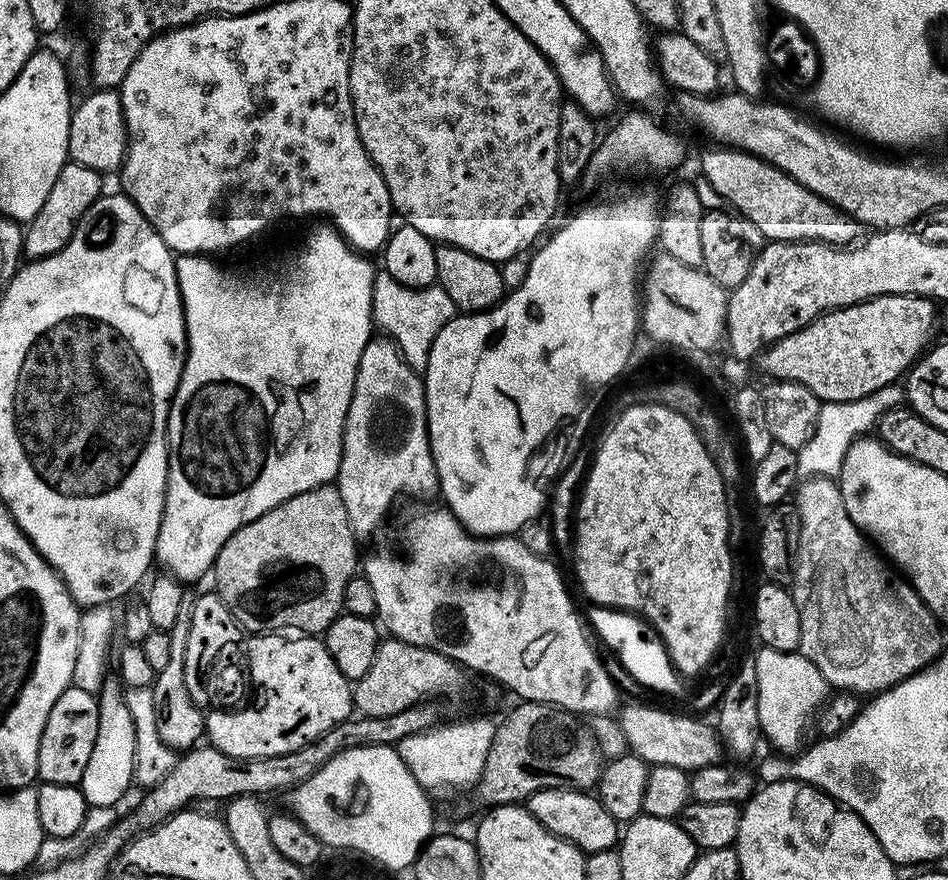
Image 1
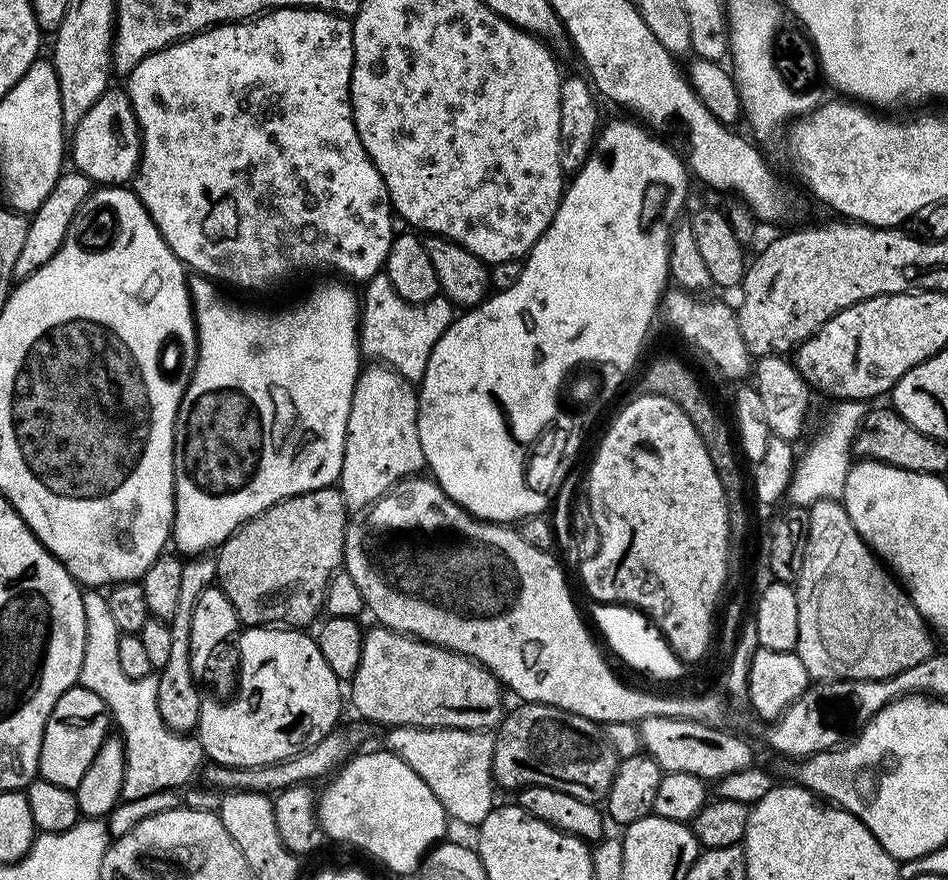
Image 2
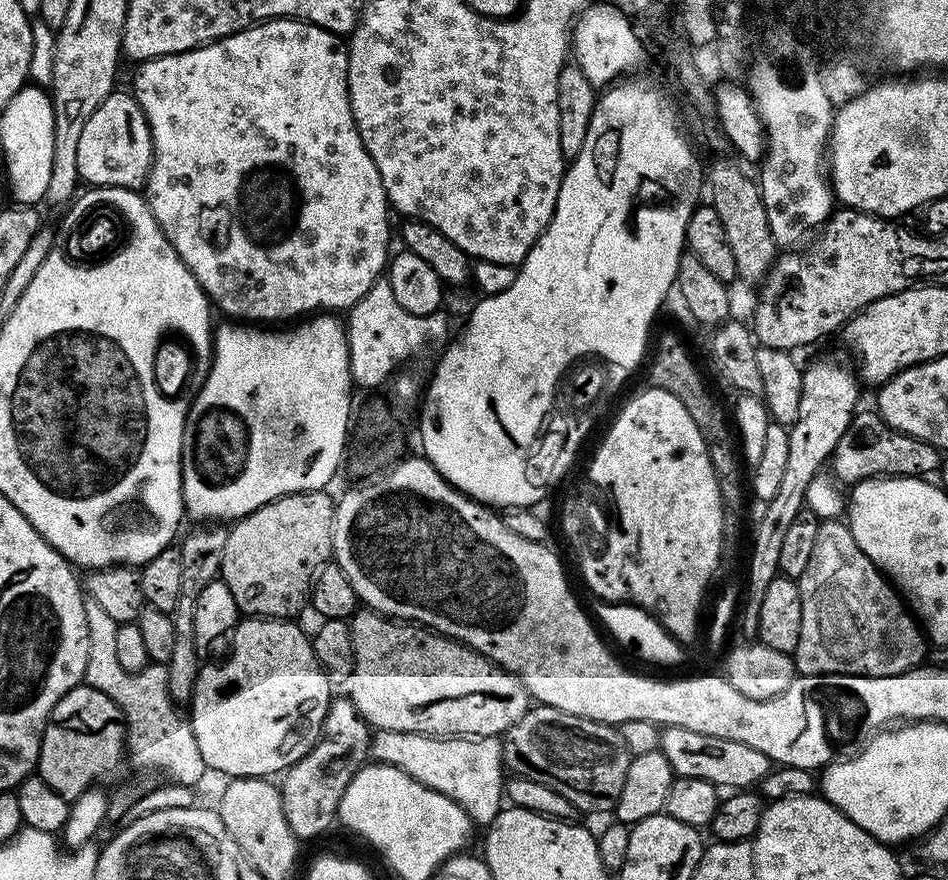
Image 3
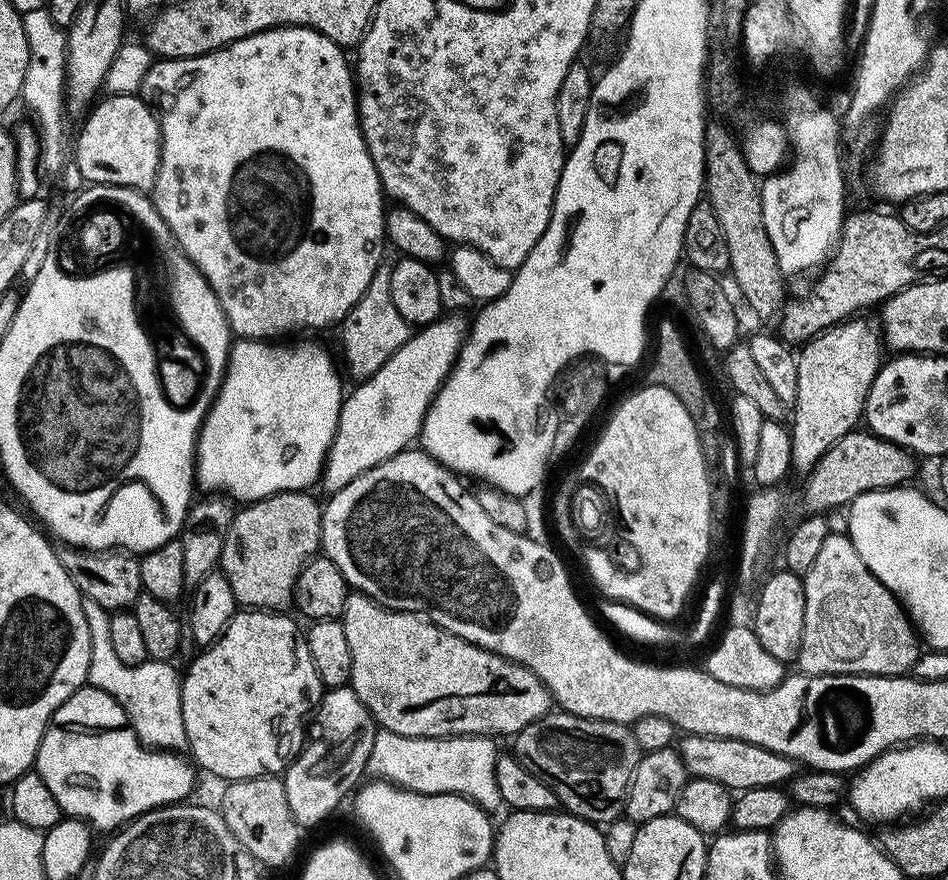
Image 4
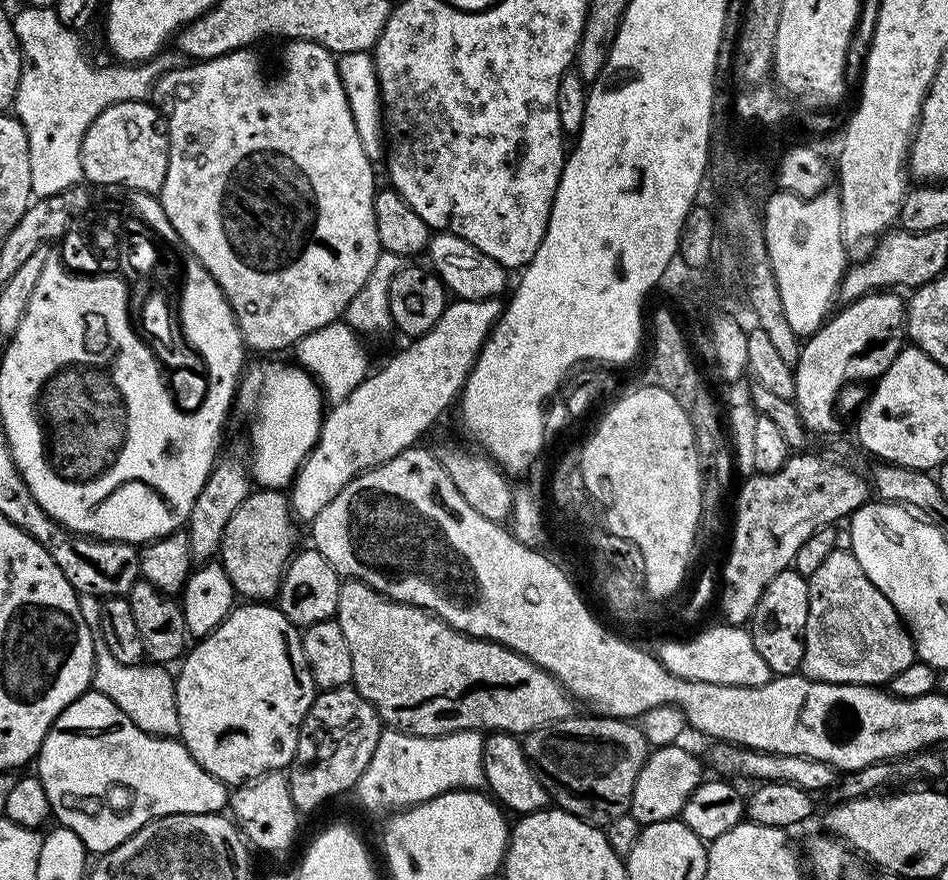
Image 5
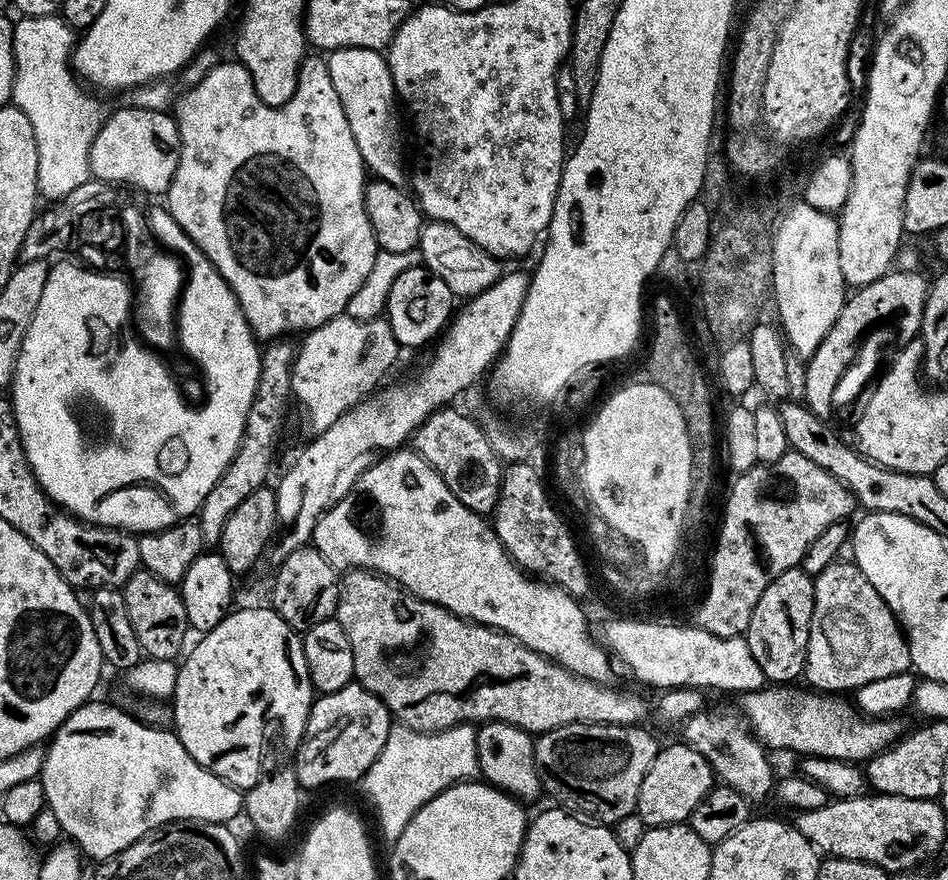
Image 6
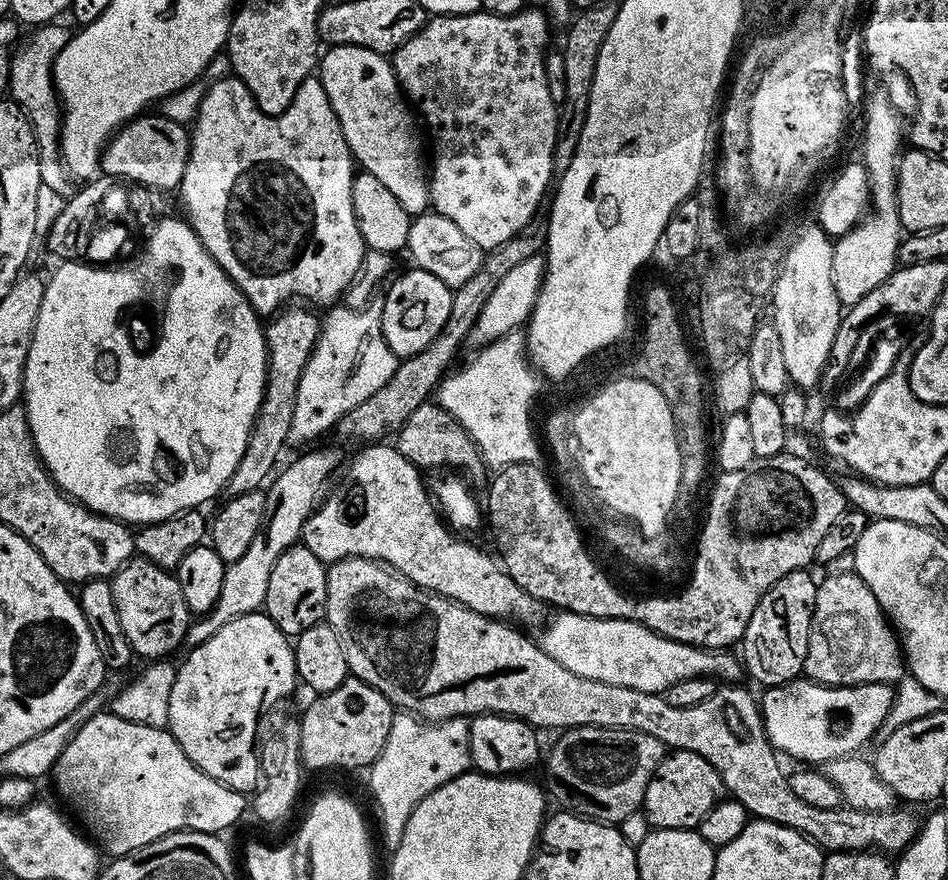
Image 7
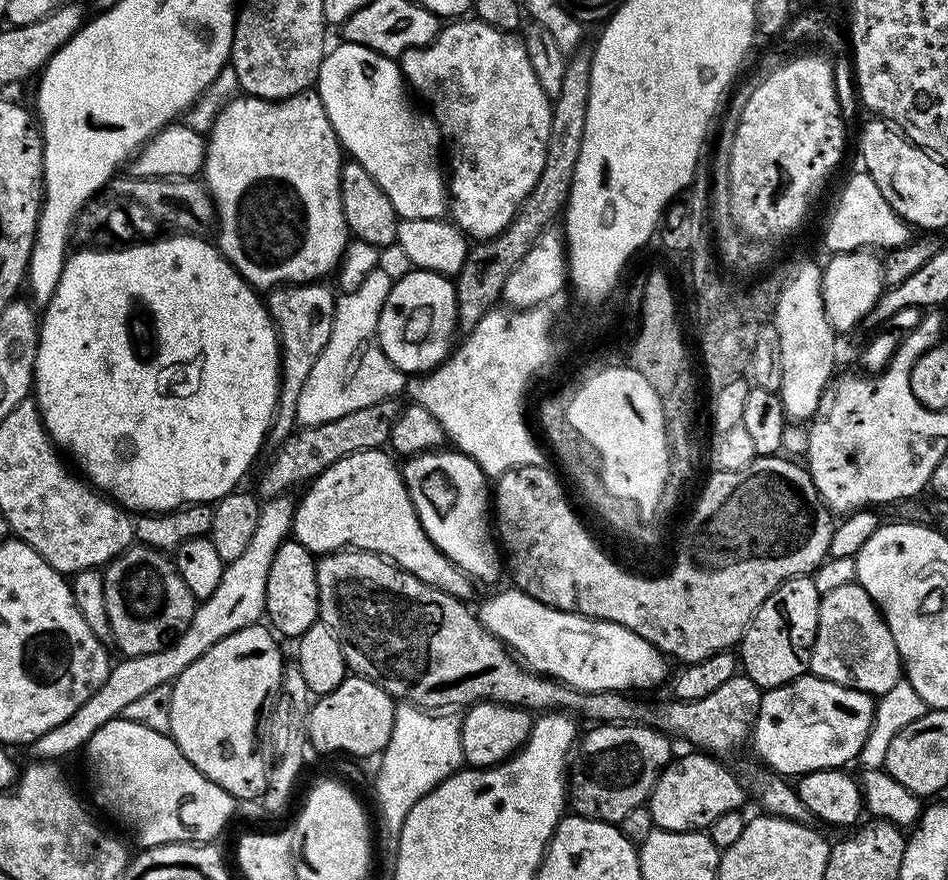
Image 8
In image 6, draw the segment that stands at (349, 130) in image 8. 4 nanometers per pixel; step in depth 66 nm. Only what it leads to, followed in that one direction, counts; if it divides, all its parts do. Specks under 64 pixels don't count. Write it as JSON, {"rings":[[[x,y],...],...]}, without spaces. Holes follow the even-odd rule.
{"rings":[[[339,48],[337,52],[327,53],[326,59],[330,82],[334,82],[334,90],[338,90],[342,110],[346,110],[354,142],[362,154],[367,171],[373,177],[403,185],[406,168],[399,164],[400,124],[396,121],[398,101],[387,59],[379,51],[365,48]]]}

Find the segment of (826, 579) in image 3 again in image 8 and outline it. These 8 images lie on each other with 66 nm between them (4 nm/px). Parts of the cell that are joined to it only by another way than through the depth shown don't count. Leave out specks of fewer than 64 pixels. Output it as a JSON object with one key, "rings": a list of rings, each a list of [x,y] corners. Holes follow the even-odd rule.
{"rings":[[[836,584],[820,598],[818,630],[808,663],[811,675],[879,698],[902,679],[900,655],[876,604],[861,584]]]}

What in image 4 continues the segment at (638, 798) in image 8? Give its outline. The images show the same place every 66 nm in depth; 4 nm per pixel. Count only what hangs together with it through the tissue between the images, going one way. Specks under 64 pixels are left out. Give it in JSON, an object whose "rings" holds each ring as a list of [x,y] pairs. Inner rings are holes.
{"rings":[[[553,710],[517,732],[511,744],[511,755],[526,770],[530,770],[534,778],[546,782],[546,786],[554,790],[563,811],[590,820],[597,826],[607,826],[610,821],[624,816],[624,800],[628,797],[628,787],[642,755],[629,725],[613,720],[591,720],[585,716],[574,716],[571,712]]]}

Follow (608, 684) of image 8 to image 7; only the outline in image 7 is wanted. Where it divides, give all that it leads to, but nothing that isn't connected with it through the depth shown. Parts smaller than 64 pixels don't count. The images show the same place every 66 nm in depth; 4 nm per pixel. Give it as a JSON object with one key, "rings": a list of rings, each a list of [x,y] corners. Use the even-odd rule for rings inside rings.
{"rings":[[[561,611],[538,636],[538,643],[554,662],[574,670],[582,678],[610,682],[610,686],[630,686],[630,690],[663,694],[674,682],[695,676],[715,678],[720,682],[736,682],[742,676],[742,664],[728,650],[696,648],[651,632],[633,620],[601,620],[598,616],[579,616]]]}

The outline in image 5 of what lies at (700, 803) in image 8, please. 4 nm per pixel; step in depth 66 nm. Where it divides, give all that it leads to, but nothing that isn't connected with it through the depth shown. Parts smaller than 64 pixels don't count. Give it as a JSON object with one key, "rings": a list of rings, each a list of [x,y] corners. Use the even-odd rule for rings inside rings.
{"rings":[[[677,742],[670,746],[652,748],[642,770],[638,770],[638,782],[634,782],[628,815],[633,816],[641,826],[677,819],[686,806],[686,798],[690,798],[700,781],[705,779],[706,772],[700,765],[699,758],[682,745],[683,743]]]}

